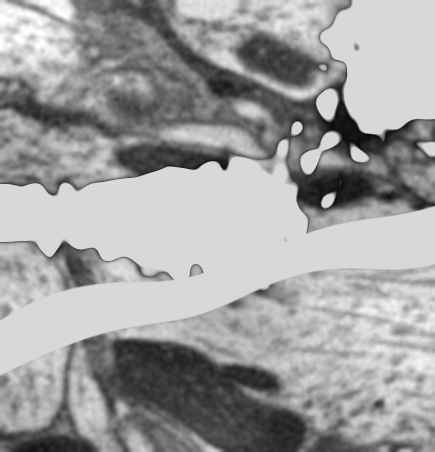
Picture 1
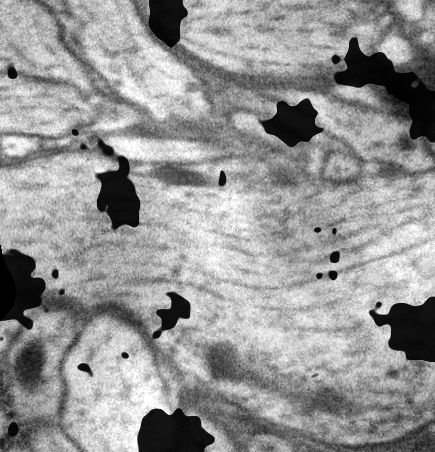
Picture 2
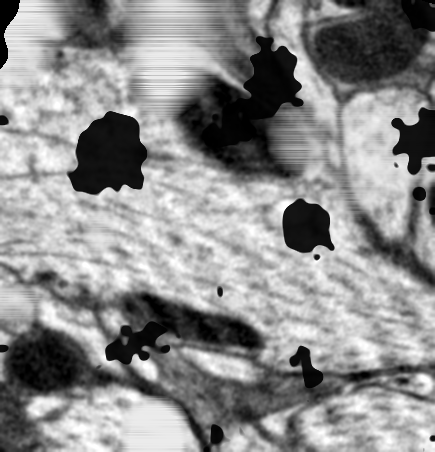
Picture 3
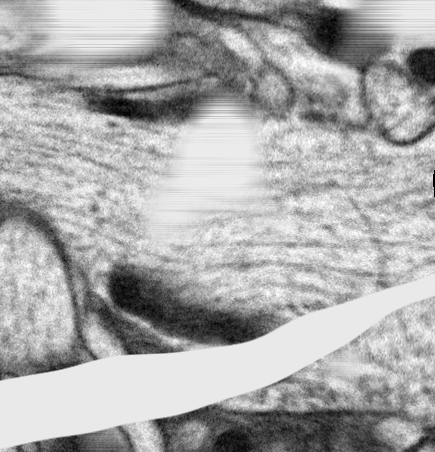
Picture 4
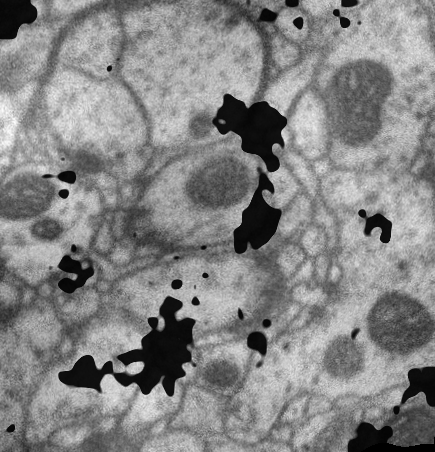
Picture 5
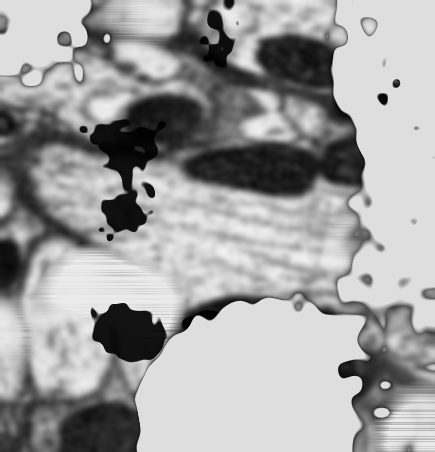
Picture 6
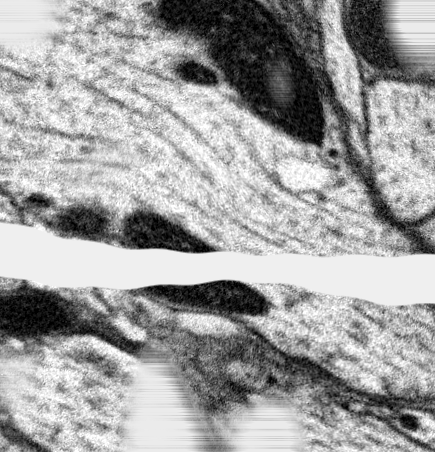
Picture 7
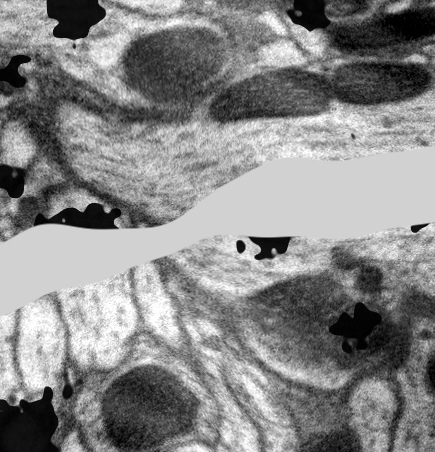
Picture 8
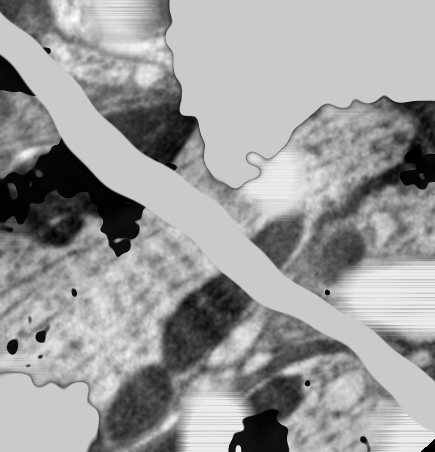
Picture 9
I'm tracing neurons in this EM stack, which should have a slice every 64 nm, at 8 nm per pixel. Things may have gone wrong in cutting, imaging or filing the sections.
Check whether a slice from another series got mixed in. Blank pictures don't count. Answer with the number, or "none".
5

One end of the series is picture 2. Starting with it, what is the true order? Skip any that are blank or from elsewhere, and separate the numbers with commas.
2, 4, 3, 7, 1, 9, 6, 8

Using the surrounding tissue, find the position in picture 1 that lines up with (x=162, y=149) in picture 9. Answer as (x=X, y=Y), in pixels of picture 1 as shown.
(x=163, y=353)

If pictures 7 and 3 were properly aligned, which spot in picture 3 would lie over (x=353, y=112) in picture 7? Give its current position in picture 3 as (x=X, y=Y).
(x=330, y=135)

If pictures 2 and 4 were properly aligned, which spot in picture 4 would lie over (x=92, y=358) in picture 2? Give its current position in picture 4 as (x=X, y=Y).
(x=10, y=266)

